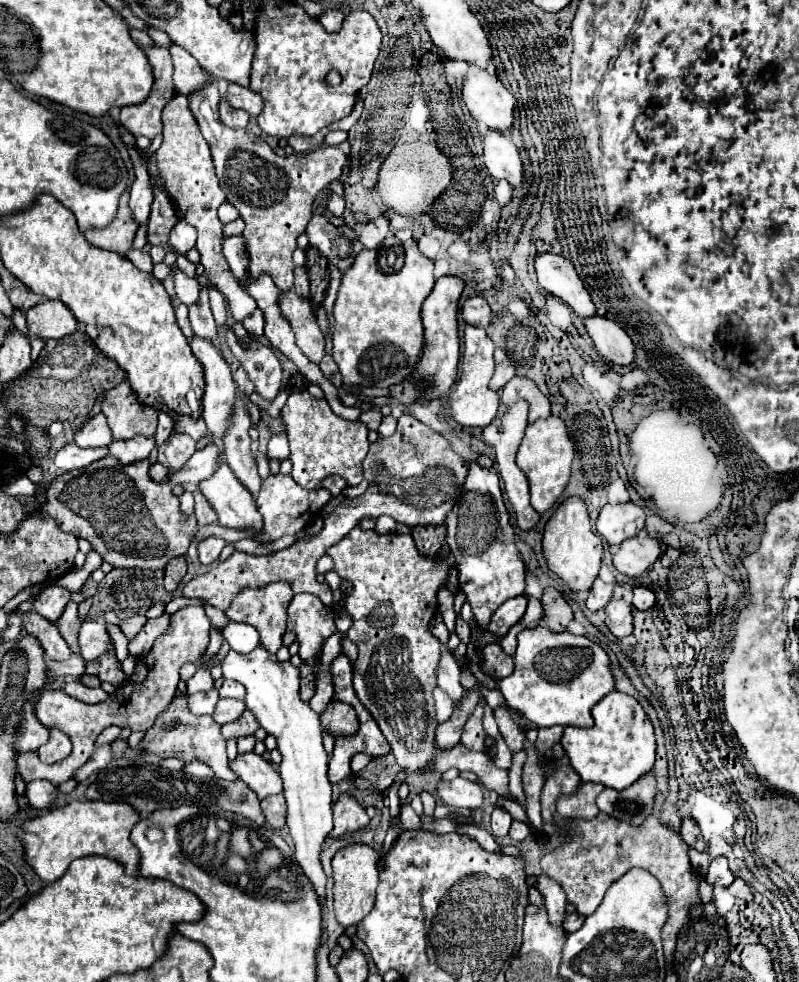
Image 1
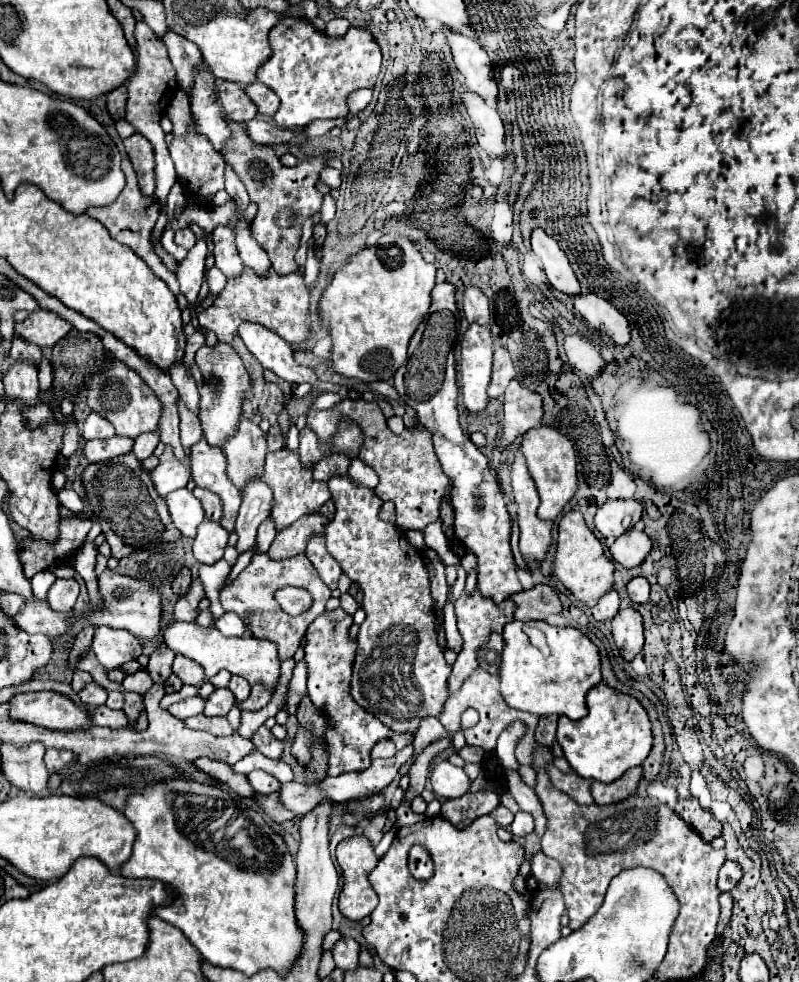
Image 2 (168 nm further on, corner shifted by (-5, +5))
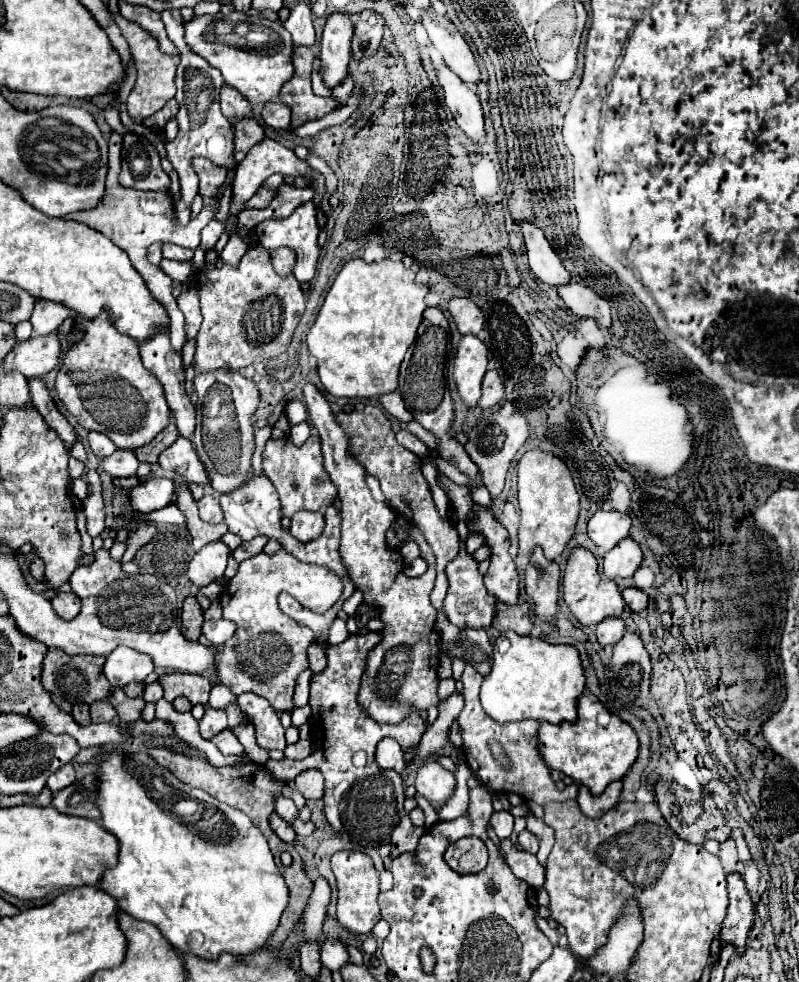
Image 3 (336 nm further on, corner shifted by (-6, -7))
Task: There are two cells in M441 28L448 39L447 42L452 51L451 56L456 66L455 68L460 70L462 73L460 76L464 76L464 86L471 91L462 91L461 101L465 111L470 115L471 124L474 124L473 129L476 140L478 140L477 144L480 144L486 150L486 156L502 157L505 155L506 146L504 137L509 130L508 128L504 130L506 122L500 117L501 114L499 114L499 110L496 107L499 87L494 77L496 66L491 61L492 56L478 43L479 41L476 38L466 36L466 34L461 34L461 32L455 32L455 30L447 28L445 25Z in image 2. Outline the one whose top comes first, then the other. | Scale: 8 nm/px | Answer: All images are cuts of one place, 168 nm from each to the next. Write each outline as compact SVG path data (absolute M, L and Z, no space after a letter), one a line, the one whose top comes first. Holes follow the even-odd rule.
M445 25L441 28L448 39L455 68L462 73L460 76L464 76L464 86L479 94L488 104L496 105L499 87L494 77L496 66L491 61L492 56L476 38L455 32Z
M474 92L461 93L461 101L465 111L470 115L471 124L474 124L474 133L477 144L486 150L486 156L502 157L505 155L506 122L500 117L496 105L490 105L479 94Z

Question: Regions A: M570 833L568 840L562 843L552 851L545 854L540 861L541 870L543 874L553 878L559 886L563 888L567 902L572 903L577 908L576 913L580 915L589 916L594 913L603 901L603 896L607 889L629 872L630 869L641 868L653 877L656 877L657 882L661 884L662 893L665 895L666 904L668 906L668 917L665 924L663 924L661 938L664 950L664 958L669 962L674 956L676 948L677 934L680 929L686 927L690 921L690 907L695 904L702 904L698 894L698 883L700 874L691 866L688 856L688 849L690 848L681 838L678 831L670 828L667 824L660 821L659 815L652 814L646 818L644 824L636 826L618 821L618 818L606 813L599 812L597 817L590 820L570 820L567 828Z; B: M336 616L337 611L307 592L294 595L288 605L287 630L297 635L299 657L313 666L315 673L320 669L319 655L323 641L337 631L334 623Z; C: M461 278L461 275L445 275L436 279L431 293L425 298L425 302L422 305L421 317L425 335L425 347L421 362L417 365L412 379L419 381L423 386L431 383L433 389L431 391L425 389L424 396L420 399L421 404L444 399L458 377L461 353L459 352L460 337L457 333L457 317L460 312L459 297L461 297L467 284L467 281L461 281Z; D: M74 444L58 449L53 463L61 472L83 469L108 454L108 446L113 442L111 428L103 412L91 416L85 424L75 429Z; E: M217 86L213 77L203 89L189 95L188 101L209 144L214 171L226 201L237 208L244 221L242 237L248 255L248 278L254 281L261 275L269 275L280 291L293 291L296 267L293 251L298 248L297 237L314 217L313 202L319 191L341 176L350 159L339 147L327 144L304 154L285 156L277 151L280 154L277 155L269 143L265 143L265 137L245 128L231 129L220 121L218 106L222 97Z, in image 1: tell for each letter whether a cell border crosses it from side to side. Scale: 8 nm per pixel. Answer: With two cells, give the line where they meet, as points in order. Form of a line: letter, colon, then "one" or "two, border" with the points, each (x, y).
A: one
B: one
C: one
D: two, border (74, 444), (82, 447), (107, 447)
E: one

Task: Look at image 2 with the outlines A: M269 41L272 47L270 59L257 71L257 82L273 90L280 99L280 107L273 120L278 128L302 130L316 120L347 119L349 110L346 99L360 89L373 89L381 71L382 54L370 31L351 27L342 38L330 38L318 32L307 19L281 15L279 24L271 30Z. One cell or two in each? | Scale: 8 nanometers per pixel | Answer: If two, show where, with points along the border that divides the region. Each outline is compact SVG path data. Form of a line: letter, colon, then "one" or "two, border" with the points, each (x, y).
A: one

